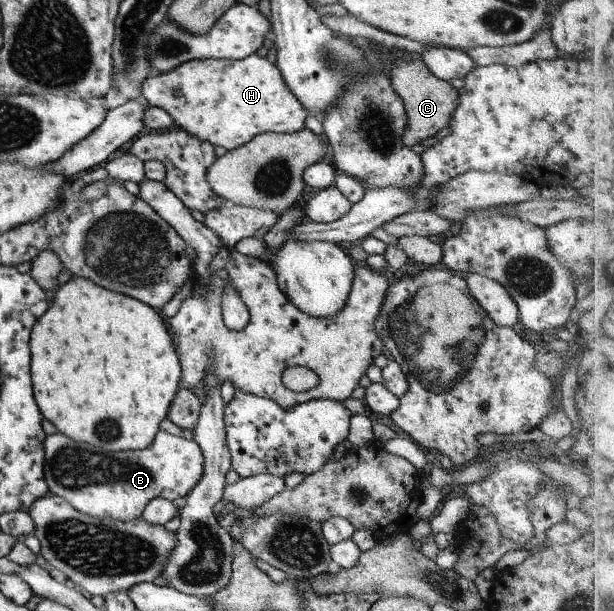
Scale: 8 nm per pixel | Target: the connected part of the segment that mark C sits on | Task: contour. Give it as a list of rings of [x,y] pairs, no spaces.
[[[397,57],[389,69],[390,84],[395,93],[402,99],[404,110],[406,111],[407,120],[407,142],[427,143],[437,131],[447,127],[448,121],[451,119],[453,112],[458,104],[458,93],[449,82],[436,78],[428,69],[423,61],[415,59],[413,61]]]

